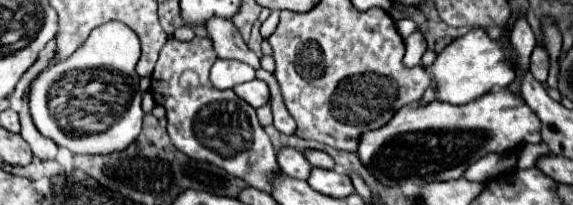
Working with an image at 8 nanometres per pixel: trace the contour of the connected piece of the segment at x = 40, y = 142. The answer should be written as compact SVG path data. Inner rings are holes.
M29 88L25 90L25 96L23 96L23 106L21 106L21 112L19 112L19 120L21 120L21 136L23 140L29 144L33 156L37 158L43 158L43 160L51 160L55 158L59 146L45 138L33 124L31 120L31 114L29 114Z

